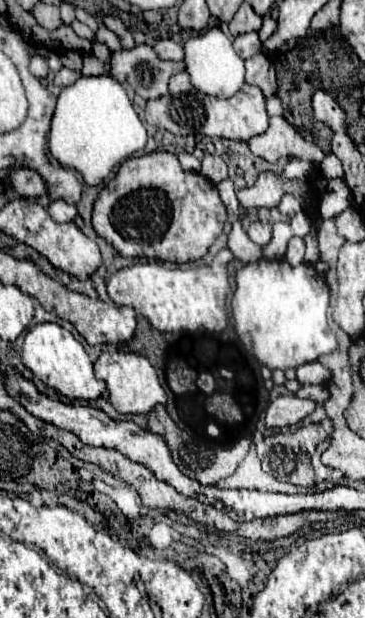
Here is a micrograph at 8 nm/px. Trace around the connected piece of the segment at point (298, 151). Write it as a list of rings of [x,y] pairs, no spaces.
[[[271,116],[267,132],[253,136],[247,140],[247,144],[255,156],[261,156],[269,162],[275,162],[279,156],[321,162],[325,156],[315,142],[307,142],[303,136],[299,136],[283,116]]]

